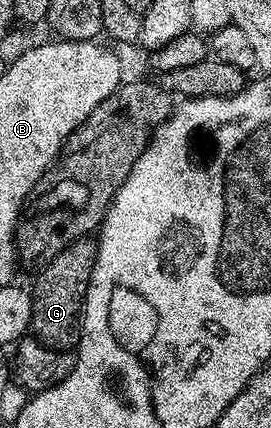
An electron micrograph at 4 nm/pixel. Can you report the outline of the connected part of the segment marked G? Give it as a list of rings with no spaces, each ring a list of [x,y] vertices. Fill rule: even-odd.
[[[87,236],[70,243],[56,260],[37,271],[38,279],[32,290],[32,316],[28,323],[33,337],[47,348],[57,351],[73,351],[82,334],[82,311],[86,308],[86,293],[92,280],[94,265],[98,259],[98,244]]]

